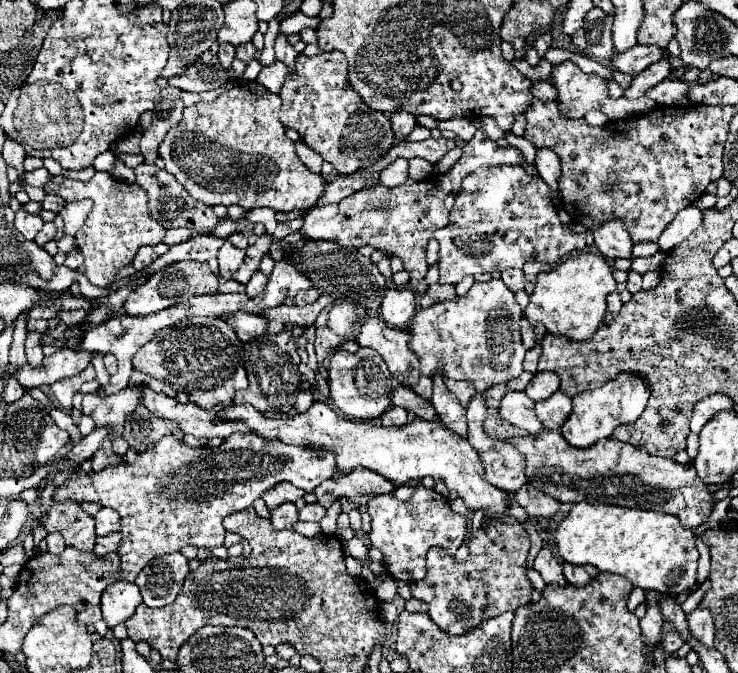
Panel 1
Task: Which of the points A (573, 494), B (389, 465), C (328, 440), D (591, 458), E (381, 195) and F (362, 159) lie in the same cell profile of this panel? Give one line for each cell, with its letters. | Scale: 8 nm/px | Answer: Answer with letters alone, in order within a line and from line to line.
A D
B C
E
F

